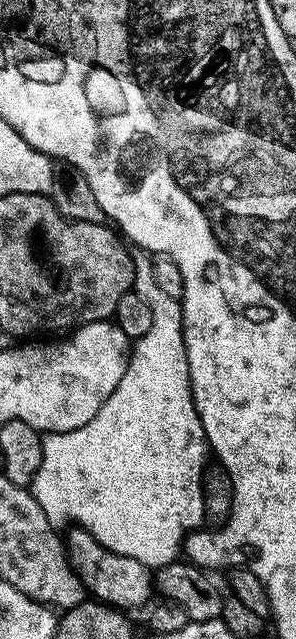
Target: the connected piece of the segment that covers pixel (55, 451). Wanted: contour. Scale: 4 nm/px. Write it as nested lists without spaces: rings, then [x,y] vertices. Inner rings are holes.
[[[138,248],[133,251],[134,256],[134,284],[133,293],[144,296],[152,308],[152,329],[144,336],[140,336],[133,343],[130,351],[130,360],[126,363],[129,371],[126,379],[122,382],[118,393],[113,394],[110,402],[106,404],[101,414],[90,426],[84,430],[78,430],[78,434],[66,434],[66,437],[50,438],[46,442],[46,460],[40,464],[32,483],[32,493],[36,504],[44,508],[44,516],[48,521],[53,522],[55,527],[62,528],[65,522],[74,522],[75,527],[88,531],[93,536],[95,543],[103,550],[110,550],[120,556],[128,556],[132,560],[140,560],[140,564],[151,568],[161,568],[170,562],[179,561],[183,553],[183,538],[191,532],[199,529],[204,522],[204,496],[202,495],[202,472],[207,465],[208,443],[206,433],[202,427],[200,416],[196,412],[194,397],[190,391],[190,373],[188,372],[188,352],[184,348],[184,328],[182,327],[182,303],[177,298],[168,296],[168,292],[163,292],[160,284],[156,284],[154,275],[154,258],[147,251]]]

